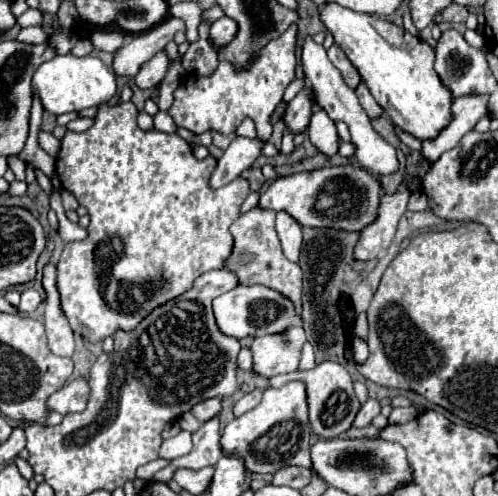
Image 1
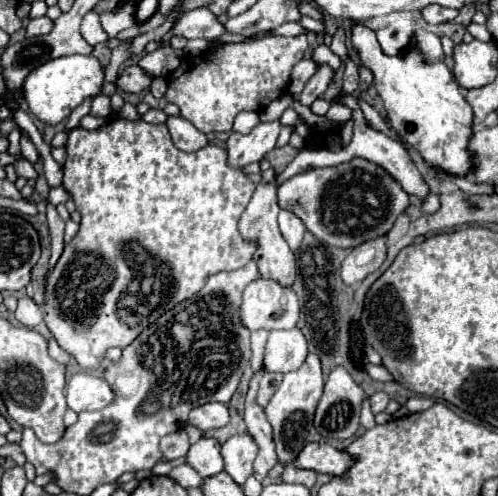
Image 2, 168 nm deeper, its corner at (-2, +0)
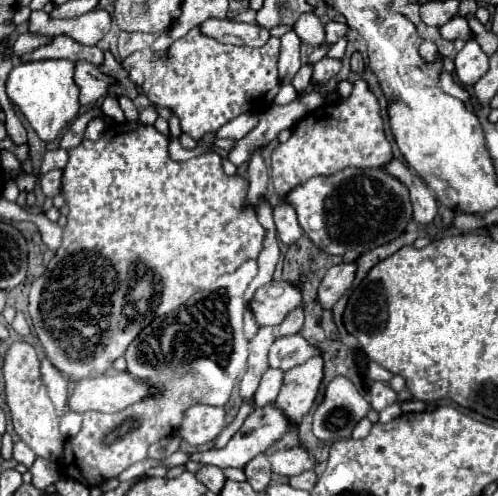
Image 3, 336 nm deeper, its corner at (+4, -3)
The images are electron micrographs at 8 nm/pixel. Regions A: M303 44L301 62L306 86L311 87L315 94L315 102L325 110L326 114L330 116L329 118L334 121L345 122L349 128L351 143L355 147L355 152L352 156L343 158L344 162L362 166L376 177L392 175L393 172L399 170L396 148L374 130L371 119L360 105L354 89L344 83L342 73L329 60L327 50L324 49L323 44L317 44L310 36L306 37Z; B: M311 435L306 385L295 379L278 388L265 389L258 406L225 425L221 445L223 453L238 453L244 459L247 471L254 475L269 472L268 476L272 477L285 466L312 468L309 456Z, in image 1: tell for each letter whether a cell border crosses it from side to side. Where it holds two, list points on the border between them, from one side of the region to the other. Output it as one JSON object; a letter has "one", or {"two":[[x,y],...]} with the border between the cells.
{"A":"one","B":"one"}

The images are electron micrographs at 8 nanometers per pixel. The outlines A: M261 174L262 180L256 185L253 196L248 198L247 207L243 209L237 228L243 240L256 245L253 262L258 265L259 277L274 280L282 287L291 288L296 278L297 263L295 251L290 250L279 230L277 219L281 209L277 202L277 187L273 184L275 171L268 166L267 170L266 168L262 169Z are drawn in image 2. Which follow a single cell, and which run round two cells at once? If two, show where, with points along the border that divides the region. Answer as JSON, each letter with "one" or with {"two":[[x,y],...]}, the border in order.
{"A":"one"}

